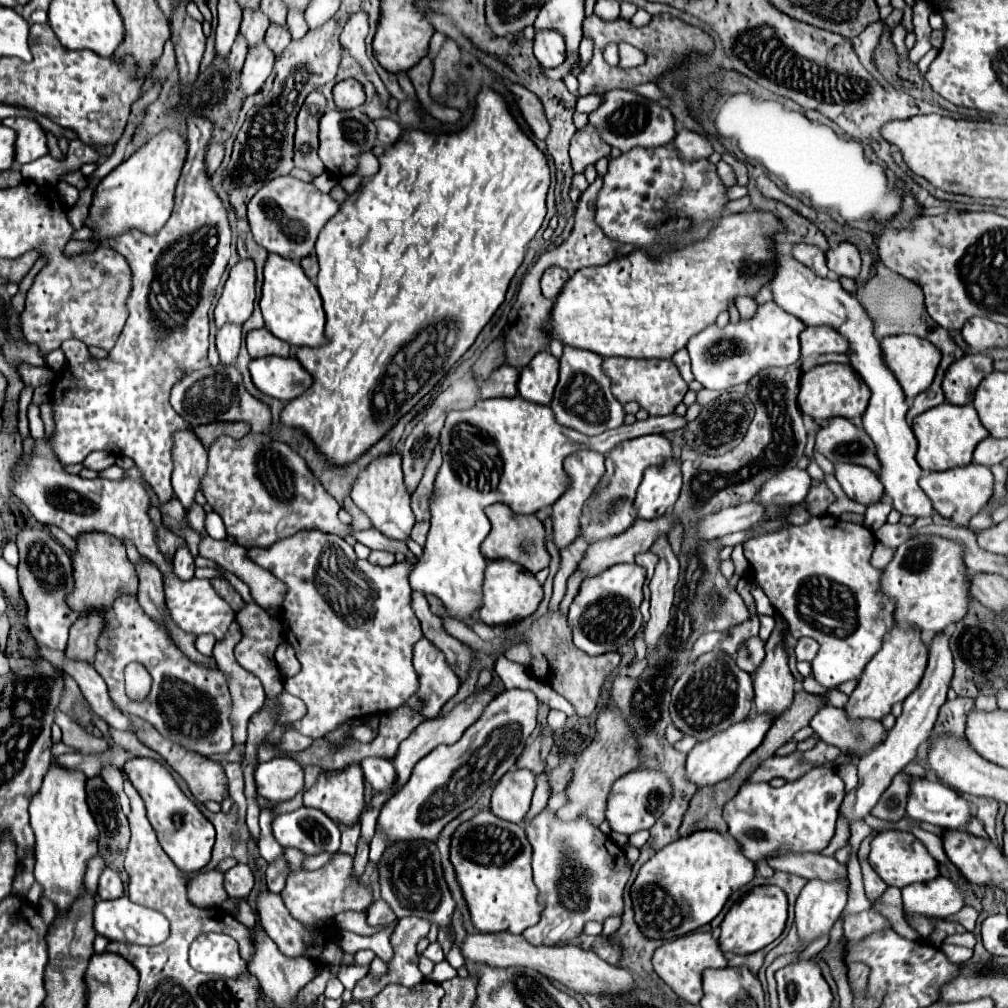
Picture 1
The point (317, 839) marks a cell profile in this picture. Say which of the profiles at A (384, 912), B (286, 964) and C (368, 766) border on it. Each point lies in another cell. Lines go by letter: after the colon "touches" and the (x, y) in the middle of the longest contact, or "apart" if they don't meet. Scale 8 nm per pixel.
A: apart
B: apart
C: apart

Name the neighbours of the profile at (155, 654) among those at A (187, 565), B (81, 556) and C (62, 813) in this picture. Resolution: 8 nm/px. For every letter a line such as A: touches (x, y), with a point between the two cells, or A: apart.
A: apart
B: touches (118, 598)
C: apart

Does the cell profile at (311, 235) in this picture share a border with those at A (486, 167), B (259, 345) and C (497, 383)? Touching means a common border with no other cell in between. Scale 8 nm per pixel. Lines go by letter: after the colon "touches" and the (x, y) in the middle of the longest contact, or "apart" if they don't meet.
A: touches (324, 226)
B: apart
C: apart

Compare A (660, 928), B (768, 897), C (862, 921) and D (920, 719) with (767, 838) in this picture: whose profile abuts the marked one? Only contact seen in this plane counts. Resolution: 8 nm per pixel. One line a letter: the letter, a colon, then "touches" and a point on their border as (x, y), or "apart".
A: touches (740, 847)
B: apart
C: apart
D: touches (840, 805)

